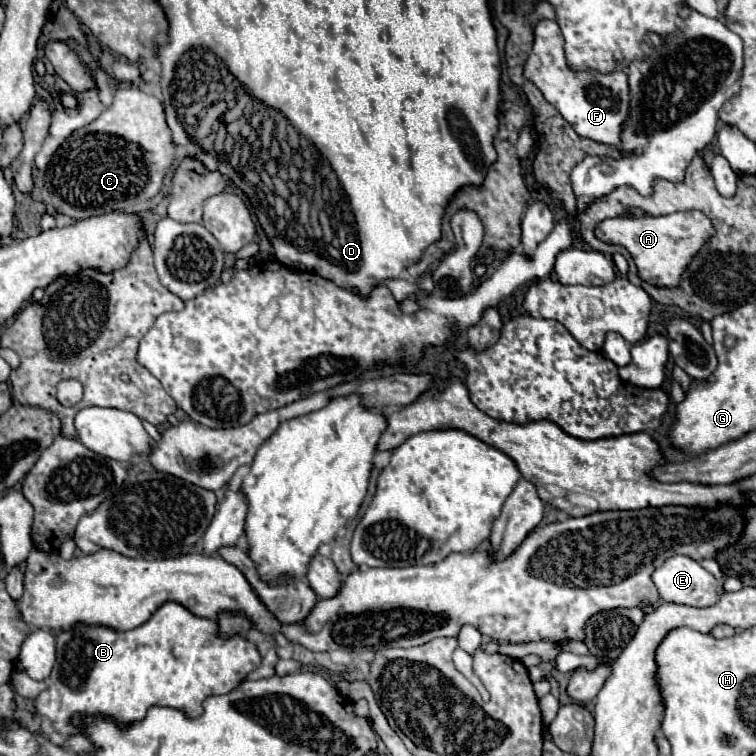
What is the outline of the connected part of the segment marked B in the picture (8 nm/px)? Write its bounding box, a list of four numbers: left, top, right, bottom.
[33,602,261,734]

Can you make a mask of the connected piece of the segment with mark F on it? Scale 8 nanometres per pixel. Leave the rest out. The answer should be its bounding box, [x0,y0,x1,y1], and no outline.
[525,20,629,146]

